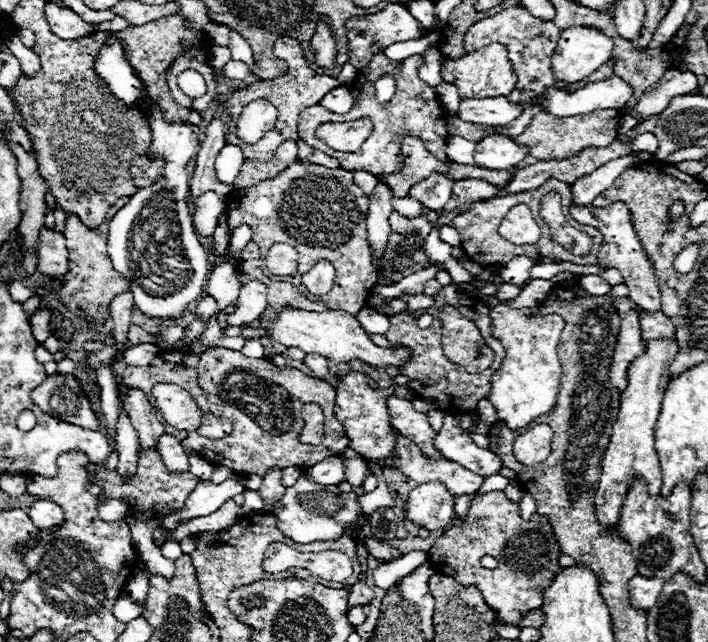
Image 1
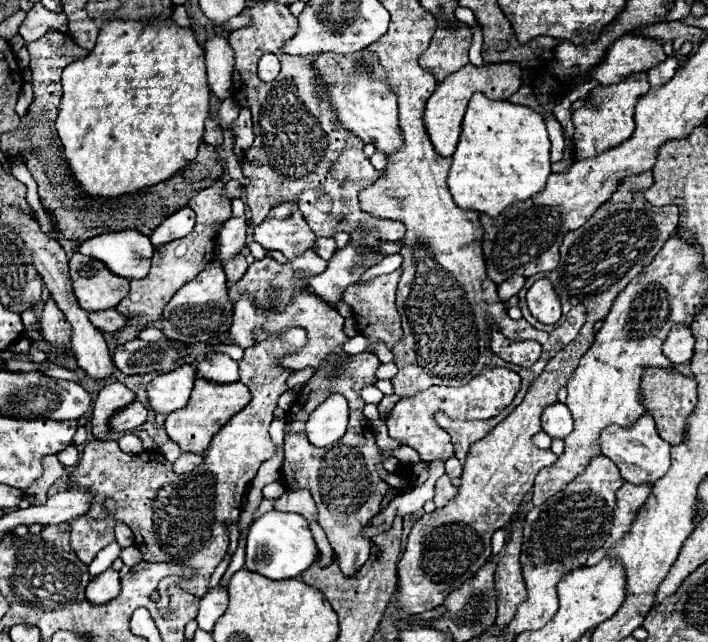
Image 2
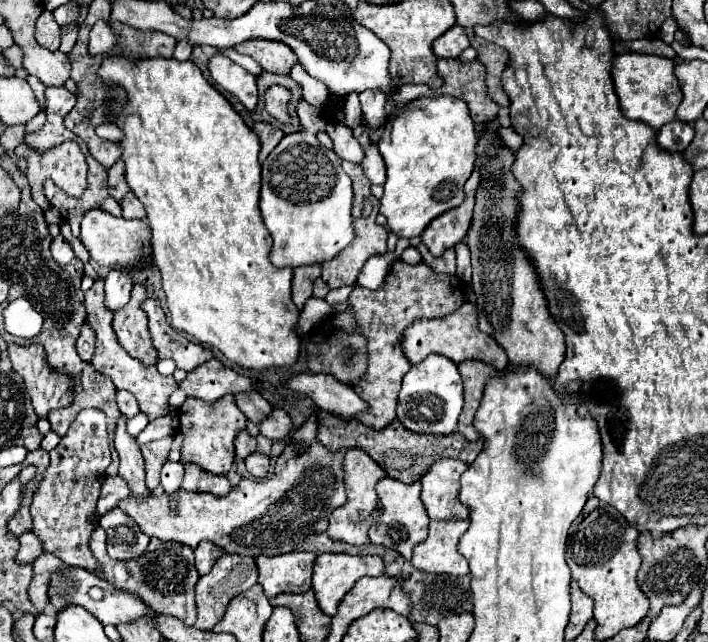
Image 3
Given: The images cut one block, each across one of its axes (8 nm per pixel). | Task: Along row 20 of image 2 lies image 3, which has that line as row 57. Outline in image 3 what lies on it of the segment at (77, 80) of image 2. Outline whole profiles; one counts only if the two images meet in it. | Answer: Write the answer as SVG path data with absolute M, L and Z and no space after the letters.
M108 56L102 60L98 72L108 88L120 86L128 96L118 116L112 116L112 122L124 130L124 138L120 140L120 158L126 164L124 176L130 190L148 212L152 254L162 274L172 326L198 342L218 348L228 360L240 366L258 370L268 366L292 366L300 352L300 336L294 332L300 312L290 296L292 268L276 268L268 260L272 238L258 208L258 136L190 60Z

